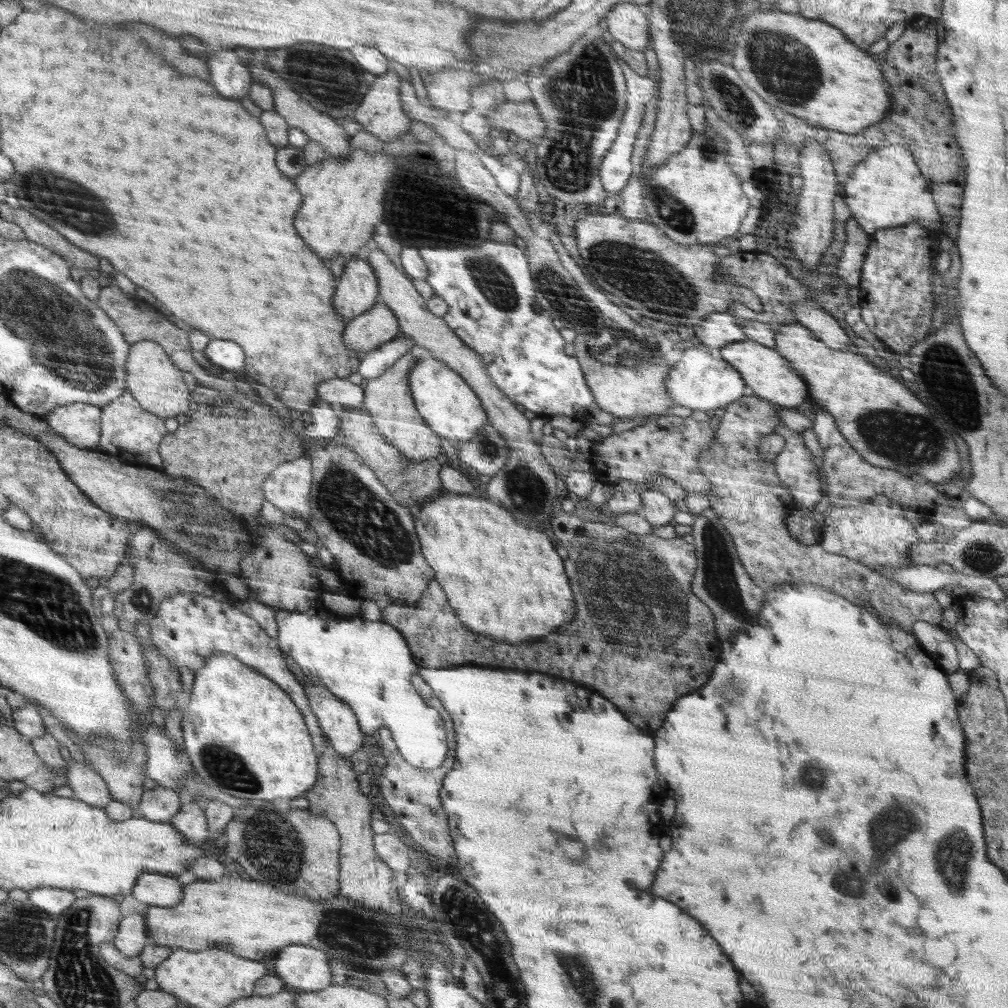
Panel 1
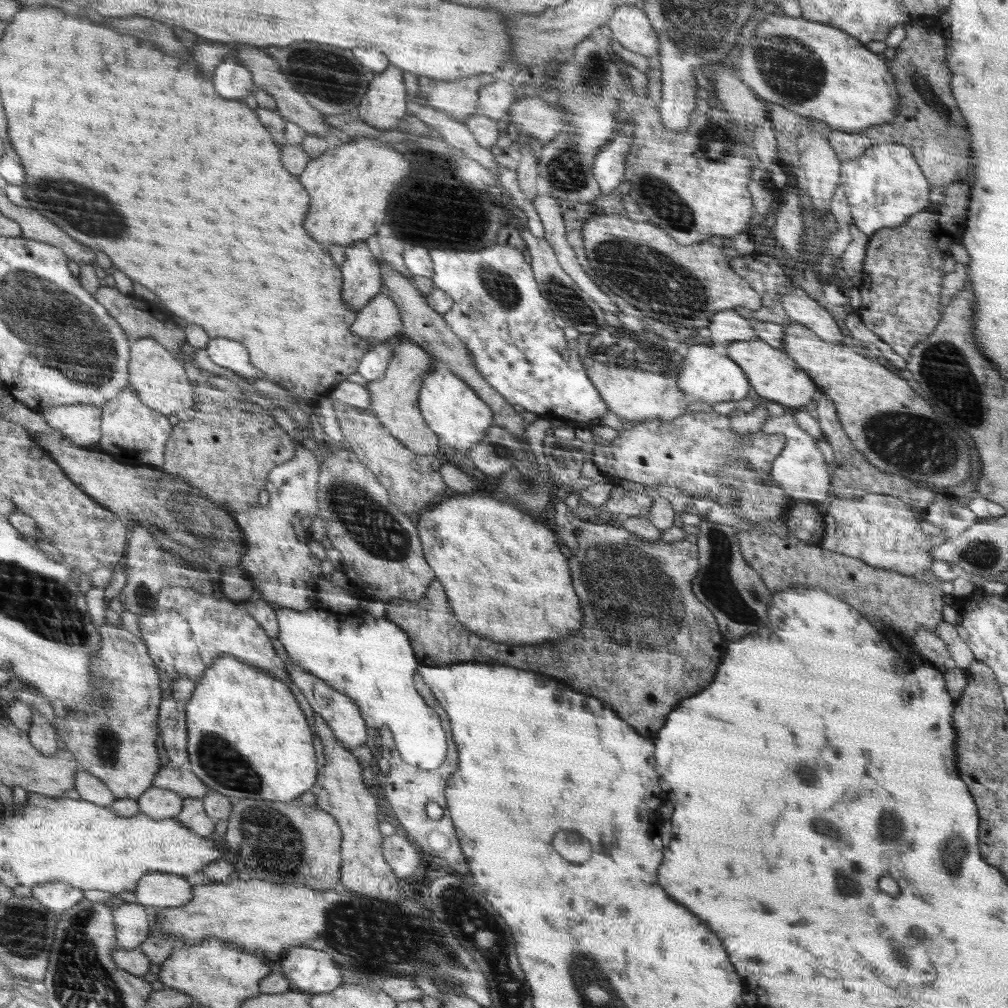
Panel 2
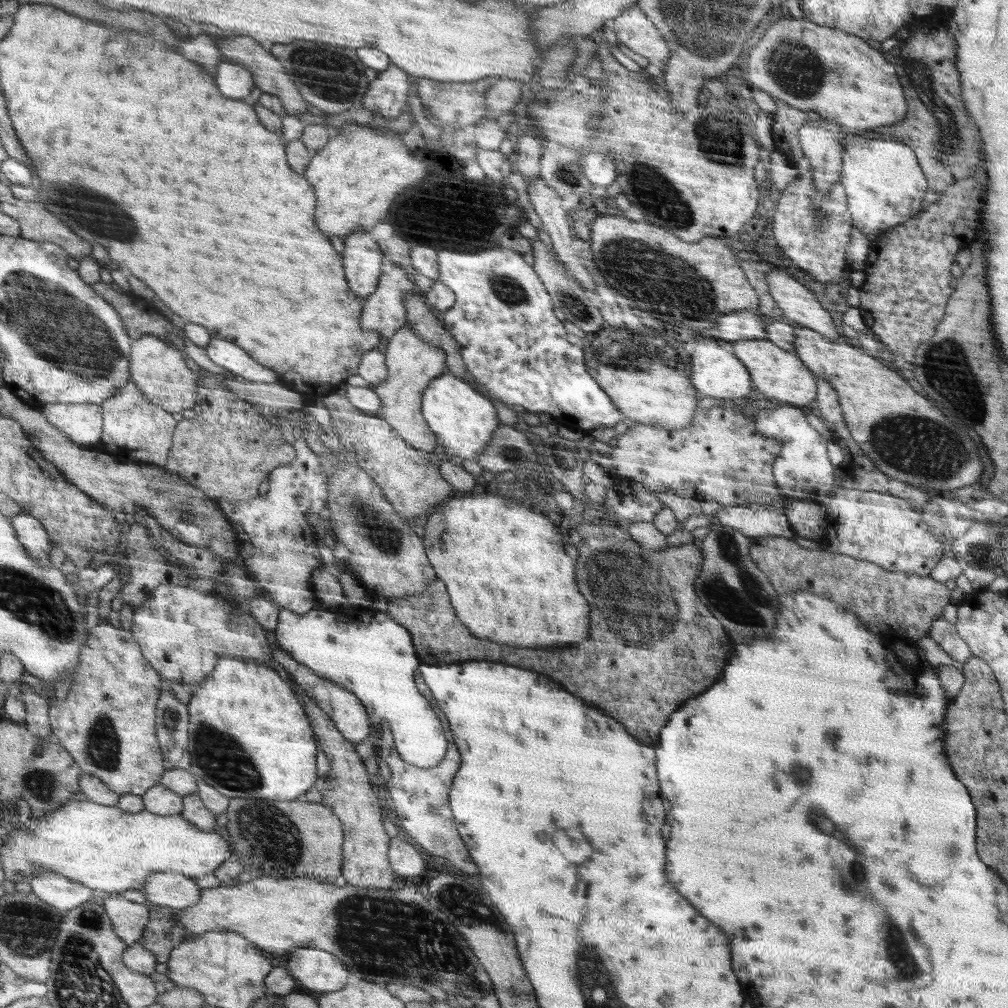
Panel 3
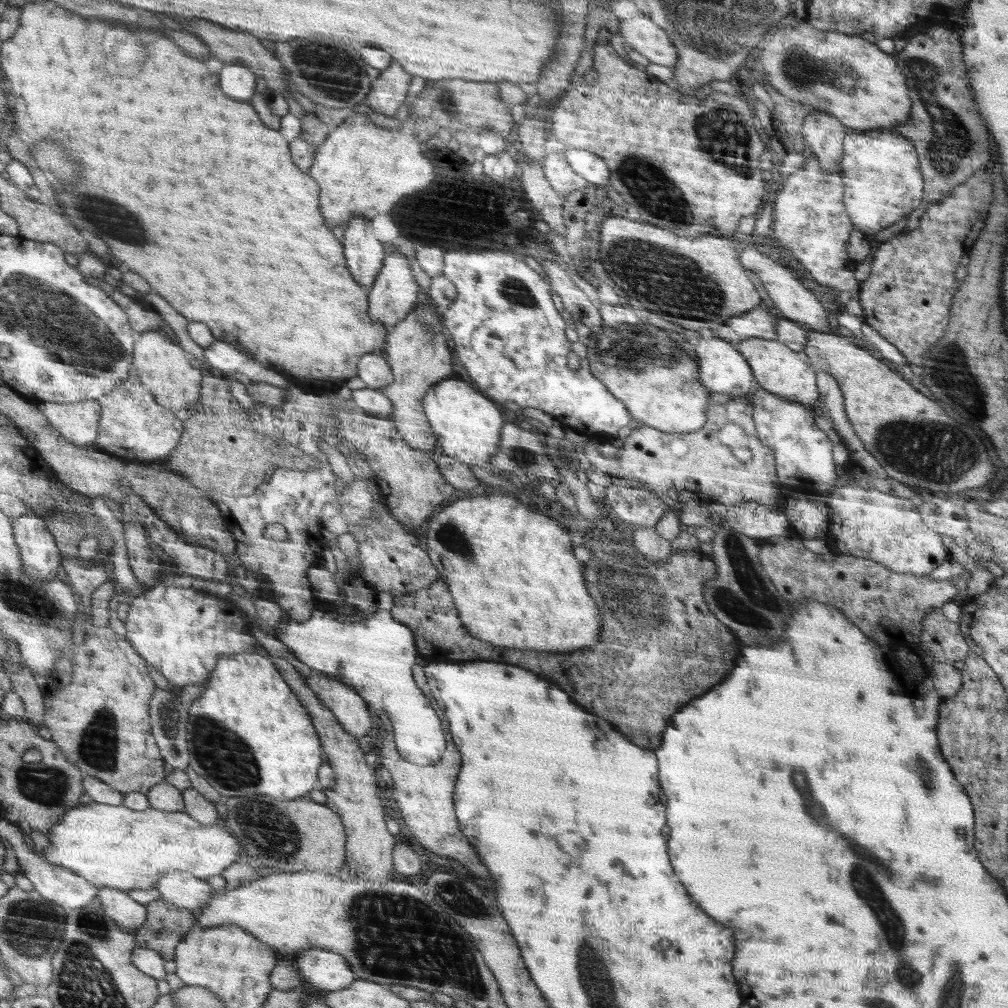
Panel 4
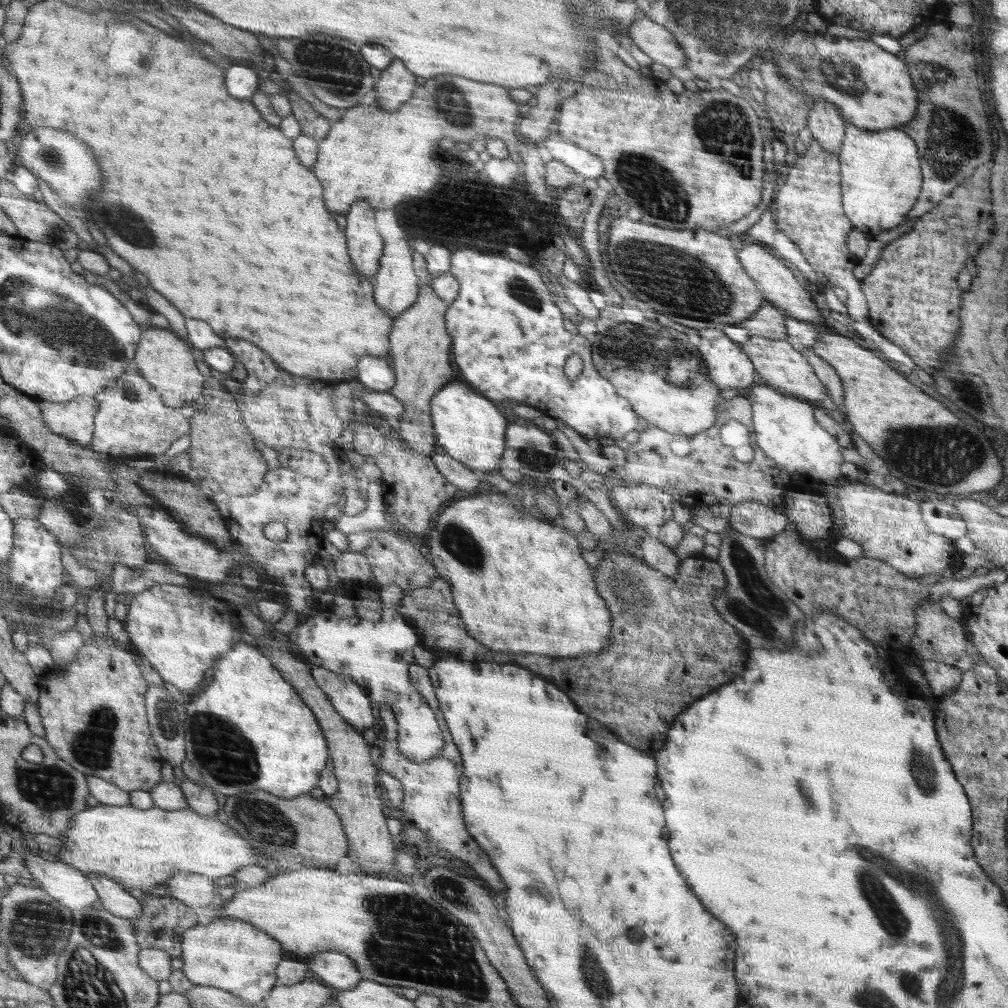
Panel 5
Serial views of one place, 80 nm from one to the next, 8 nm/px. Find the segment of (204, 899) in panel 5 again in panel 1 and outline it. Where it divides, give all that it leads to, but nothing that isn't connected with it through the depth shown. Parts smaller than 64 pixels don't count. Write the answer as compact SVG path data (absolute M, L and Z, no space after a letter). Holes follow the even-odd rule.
M144 873L134 887L133 896L151 906L169 907L184 900L184 884L175 875L166 873Z

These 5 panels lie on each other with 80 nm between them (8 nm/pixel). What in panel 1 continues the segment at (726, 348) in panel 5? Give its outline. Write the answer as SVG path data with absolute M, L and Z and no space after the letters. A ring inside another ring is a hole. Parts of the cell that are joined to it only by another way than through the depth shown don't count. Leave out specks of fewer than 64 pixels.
M691 347L684 351L681 359L667 372L667 393L678 406L690 408L704 415L707 410L717 411L726 408L735 400L742 399L746 390L746 381L740 376L739 369L726 360L716 360L703 347Z

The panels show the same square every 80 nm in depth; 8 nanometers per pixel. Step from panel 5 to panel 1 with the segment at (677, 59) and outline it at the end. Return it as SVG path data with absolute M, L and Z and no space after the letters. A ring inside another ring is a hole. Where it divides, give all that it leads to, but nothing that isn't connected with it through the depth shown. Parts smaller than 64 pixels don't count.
M618 3L607 12L607 36L626 48L646 50L648 44L648 22L634 3Z

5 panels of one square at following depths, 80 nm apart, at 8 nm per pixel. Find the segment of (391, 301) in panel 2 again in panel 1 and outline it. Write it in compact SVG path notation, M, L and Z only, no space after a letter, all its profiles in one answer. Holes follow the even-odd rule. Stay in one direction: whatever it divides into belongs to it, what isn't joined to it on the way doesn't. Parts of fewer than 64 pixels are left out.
M378 301L366 313L352 319L343 332L343 344L353 348L360 359L367 352L383 346L384 343L396 338L400 332L396 314L388 305Z

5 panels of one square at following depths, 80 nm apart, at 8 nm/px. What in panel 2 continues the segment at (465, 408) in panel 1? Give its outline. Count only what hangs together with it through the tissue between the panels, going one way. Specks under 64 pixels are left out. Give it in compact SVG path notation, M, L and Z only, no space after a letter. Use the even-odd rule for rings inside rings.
M436 364L436 367L423 376L419 392L418 405L426 423L446 448L458 450L462 454L468 454L472 448L479 446L494 420L493 409L474 391L461 377Z

